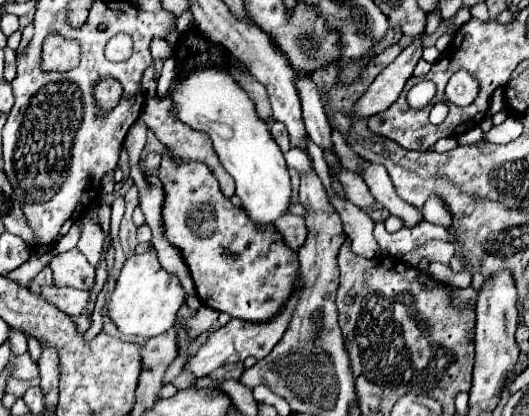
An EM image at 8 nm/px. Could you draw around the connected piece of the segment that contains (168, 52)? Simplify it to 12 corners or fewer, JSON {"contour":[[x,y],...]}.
{"contour":[[153,38],[150,50],[154,60],[172,56],[173,47],[163,38]]}

